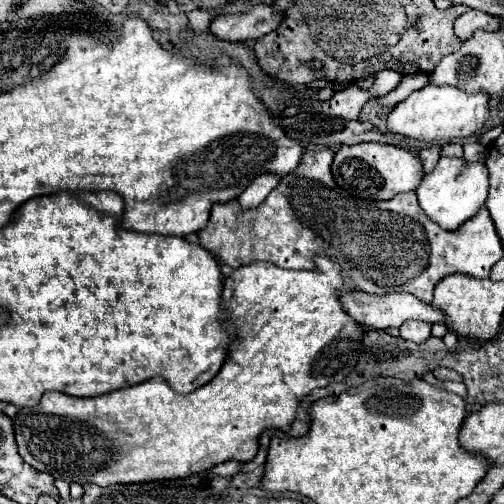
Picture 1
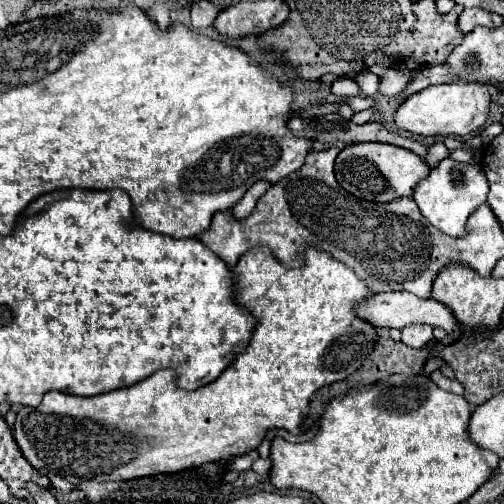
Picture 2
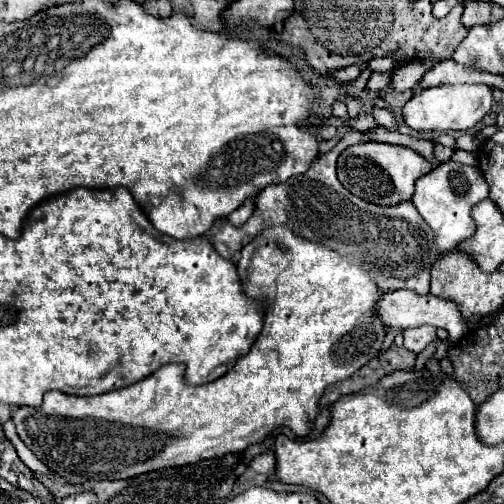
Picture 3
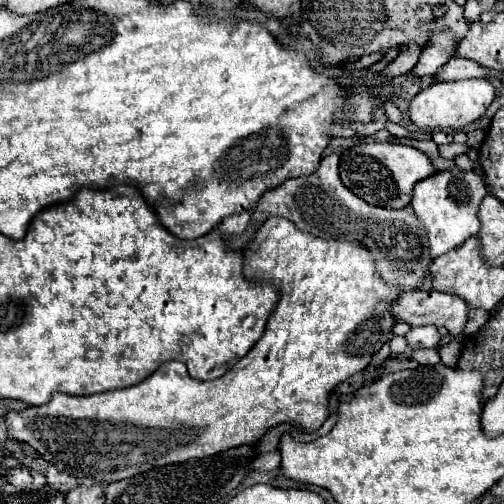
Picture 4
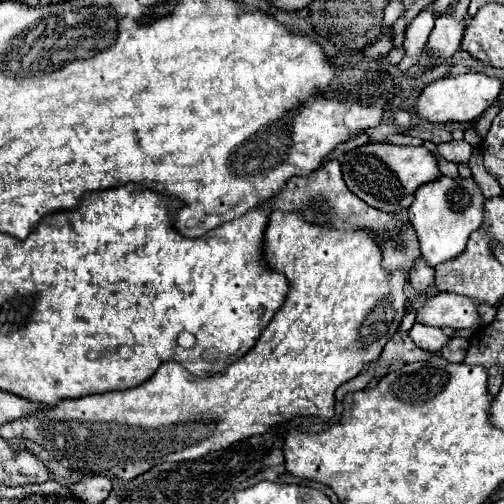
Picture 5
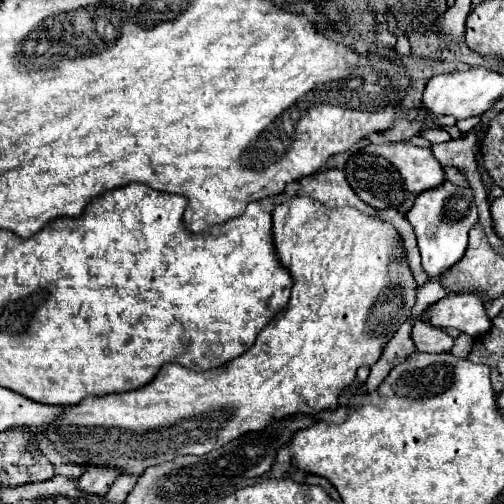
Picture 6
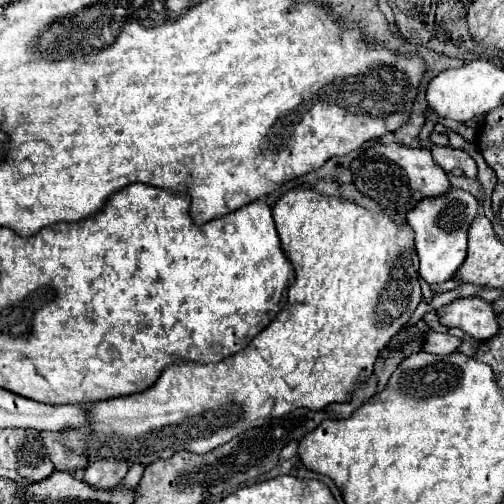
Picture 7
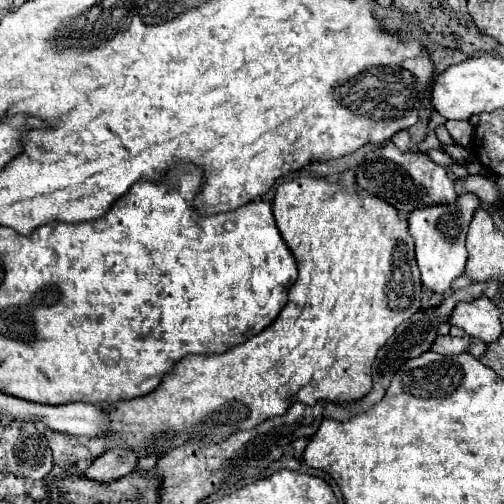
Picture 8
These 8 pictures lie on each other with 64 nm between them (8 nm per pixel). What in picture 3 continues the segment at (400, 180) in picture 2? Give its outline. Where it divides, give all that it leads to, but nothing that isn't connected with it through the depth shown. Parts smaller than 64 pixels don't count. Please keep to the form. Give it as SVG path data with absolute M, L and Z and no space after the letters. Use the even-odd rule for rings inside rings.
M362 142L348 146L338 158L338 180L354 196L368 200L380 206L392 206L404 200L410 200L414 194L414 184L418 178L426 176L432 170L432 164L420 158L418 152L404 146L380 144L380 142Z

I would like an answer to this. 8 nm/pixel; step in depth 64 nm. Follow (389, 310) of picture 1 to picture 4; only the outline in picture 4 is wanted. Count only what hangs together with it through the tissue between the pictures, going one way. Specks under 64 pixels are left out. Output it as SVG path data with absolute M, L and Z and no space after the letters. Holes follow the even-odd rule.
M400 292L398 300L390 306L390 314L398 322L406 322L410 326L426 326L432 324L436 328L446 328L452 336L462 338L464 326L468 322L468 304L452 294L440 292Z

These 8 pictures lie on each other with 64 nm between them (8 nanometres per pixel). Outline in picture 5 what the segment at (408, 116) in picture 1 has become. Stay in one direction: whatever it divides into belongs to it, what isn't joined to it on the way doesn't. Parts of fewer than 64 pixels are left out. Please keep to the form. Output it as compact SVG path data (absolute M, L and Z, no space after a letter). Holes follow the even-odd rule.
M466 72L458 76L446 76L428 84L416 100L416 114L420 120L434 122L434 124L448 124L448 122L472 122L478 118L500 94L502 82L478 72Z

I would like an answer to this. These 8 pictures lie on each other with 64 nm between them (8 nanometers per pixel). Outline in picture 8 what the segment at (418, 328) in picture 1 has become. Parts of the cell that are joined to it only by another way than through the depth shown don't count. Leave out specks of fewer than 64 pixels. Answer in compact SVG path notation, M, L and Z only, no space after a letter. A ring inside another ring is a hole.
M450 334L448 336L438 336L430 350L438 352L438 354L460 354L460 352L466 352L468 342L470 342L468 336L462 336L462 338L454 338Z

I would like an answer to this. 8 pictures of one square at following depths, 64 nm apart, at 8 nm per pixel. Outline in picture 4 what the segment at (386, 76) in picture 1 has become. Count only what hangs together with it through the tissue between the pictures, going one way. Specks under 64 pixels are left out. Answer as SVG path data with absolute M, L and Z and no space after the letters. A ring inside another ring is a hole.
M438 32L438 36L432 38L432 44L422 50L420 60L410 70L410 74L416 76L416 78L436 74L436 70L448 62L452 52L454 52L452 32Z

